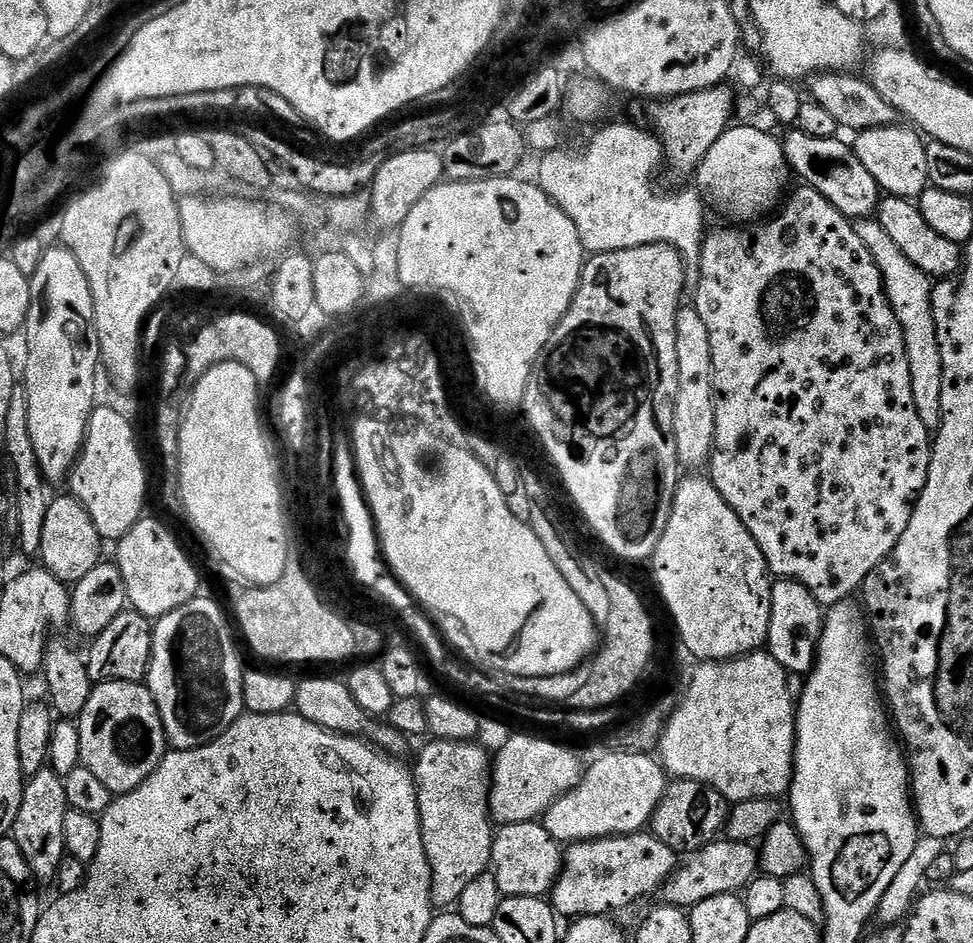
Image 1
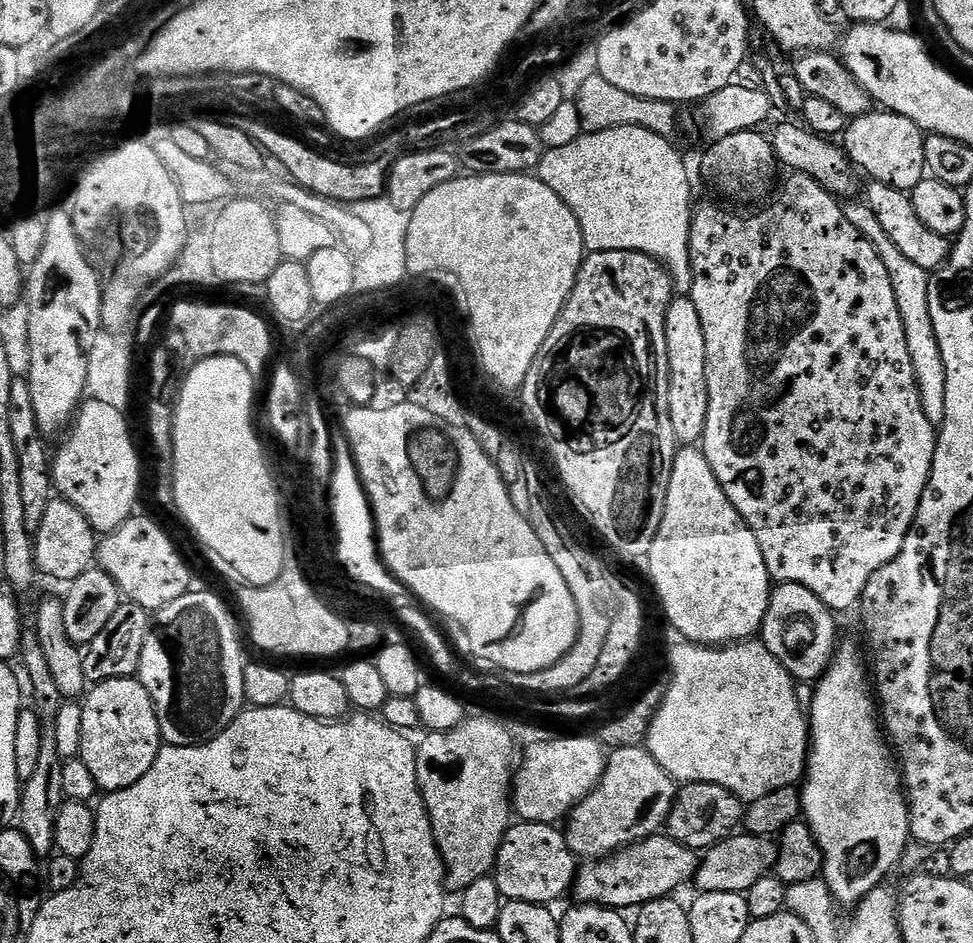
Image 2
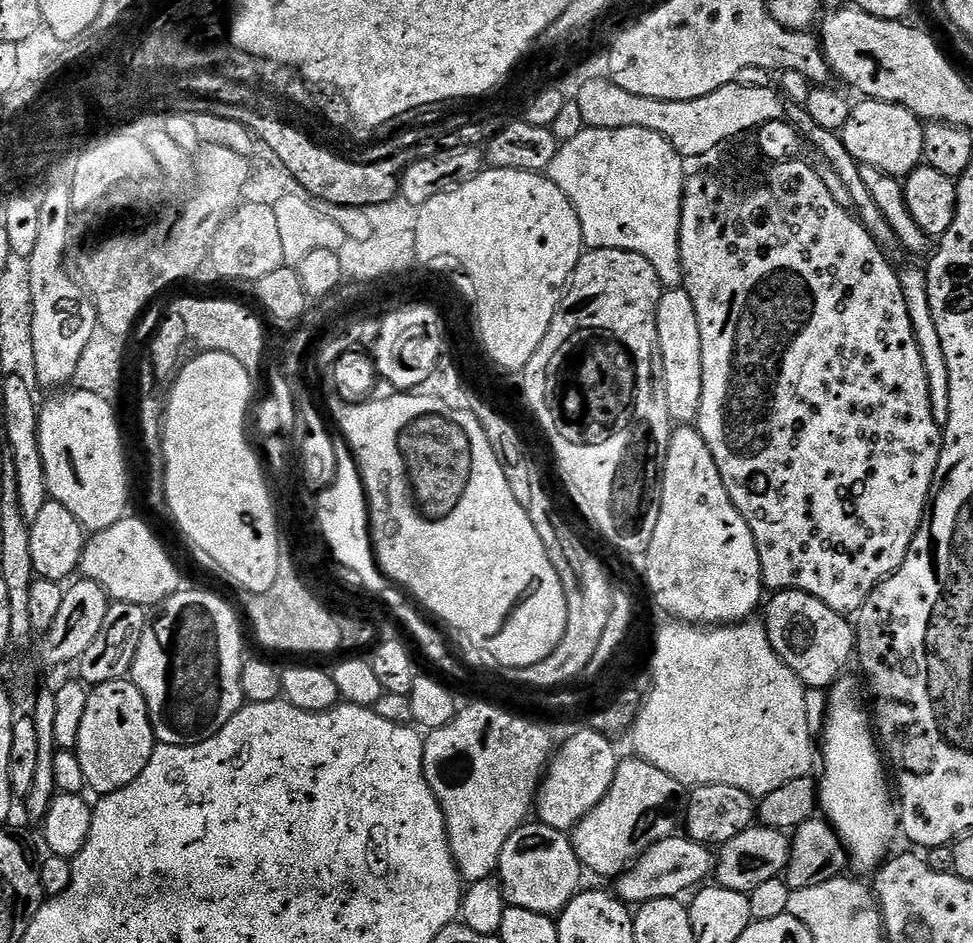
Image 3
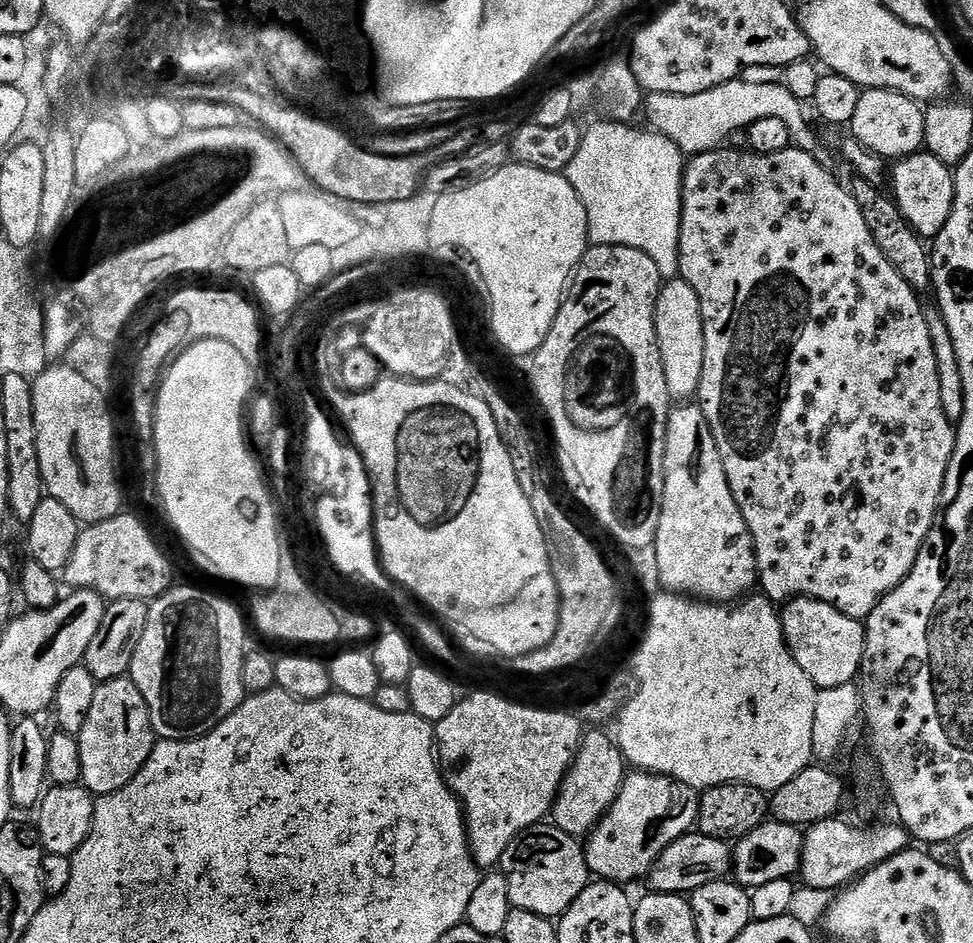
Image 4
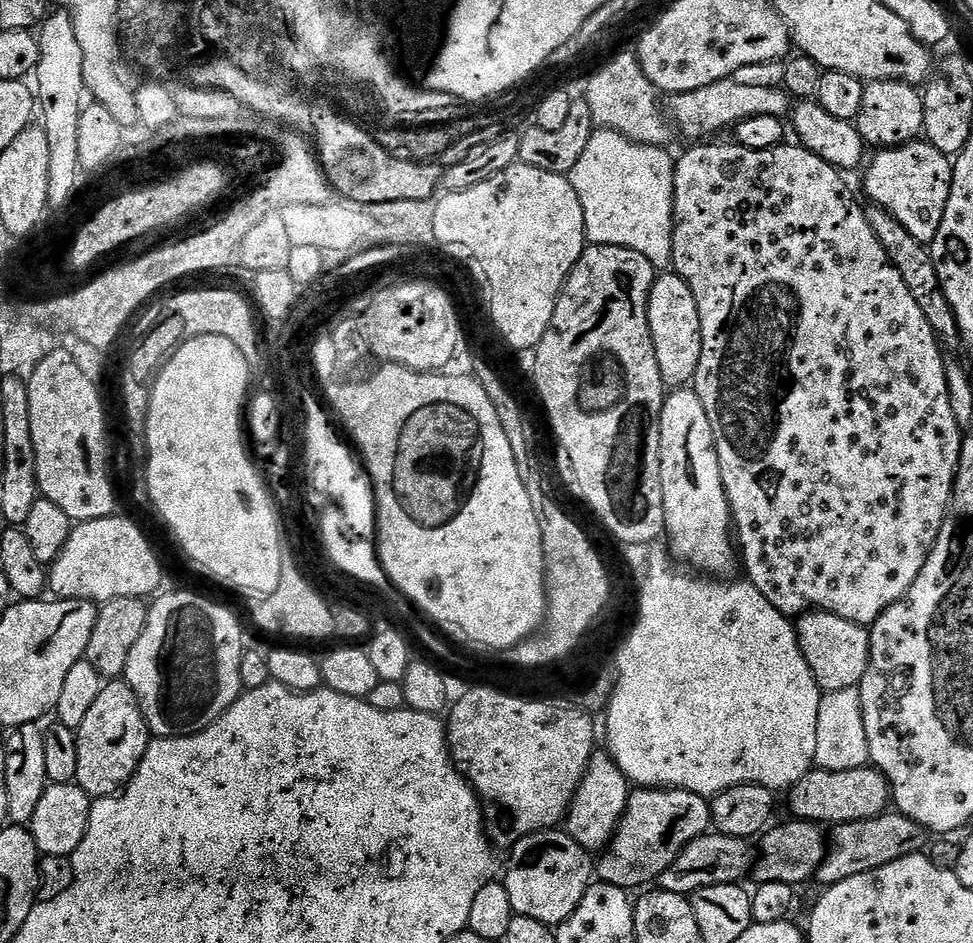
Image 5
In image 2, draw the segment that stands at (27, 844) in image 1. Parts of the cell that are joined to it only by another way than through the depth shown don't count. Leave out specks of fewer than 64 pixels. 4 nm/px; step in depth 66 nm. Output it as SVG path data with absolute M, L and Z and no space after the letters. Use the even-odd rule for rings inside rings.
M32 630L21 631L18 660L21 660L21 662L24 663L25 673L23 672L23 675L26 677L26 680L27 680L26 675L28 675L28 680L30 683L32 683L32 700L34 703L36 703L36 705L34 705L34 711L36 716L40 719L40 729L42 730L42 755L40 755L40 757L38 758L38 770L34 770L34 774L28 780L23 781L22 784L22 791L20 793L20 811L18 813L18 828L19 831L24 833L24 837L30 842L30 846L32 847L32 849L36 851L37 857L48 858L53 855L54 849L56 847L56 823L58 822L58 810L66 802L64 798L64 791L62 790L62 770L64 769L64 761L61 760L60 755L58 754L58 742L54 742L54 722L58 718L58 710L66 702L66 699L62 694L59 693L58 687L56 683L54 683L54 677L52 677L52 674L50 674L49 663L46 662L46 657L42 652L42 647L39 646L39 640L36 637L35 631Z

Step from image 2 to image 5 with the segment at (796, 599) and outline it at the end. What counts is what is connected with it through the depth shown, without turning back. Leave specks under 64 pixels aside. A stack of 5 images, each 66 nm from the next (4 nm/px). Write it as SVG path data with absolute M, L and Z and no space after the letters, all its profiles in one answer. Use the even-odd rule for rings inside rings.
M808 610L795 621L795 626L798 646L821 690L840 691L859 685L870 658L869 629L865 625L838 618L833 612Z

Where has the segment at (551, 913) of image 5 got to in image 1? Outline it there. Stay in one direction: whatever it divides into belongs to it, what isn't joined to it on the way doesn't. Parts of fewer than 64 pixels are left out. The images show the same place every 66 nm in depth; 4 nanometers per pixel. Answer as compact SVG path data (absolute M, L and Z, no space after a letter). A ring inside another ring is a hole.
M531 820L506 824L495 829L492 837L490 871L498 882L501 897L547 897L564 868L562 845L545 830L543 823Z

